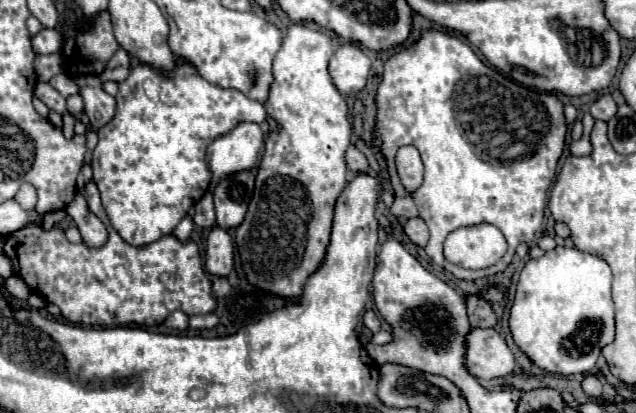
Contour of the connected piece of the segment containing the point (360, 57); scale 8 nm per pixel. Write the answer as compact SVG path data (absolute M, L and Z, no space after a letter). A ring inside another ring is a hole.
M344 43L332 55L328 71L330 71L334 87L344 97L354 97L366 85L368 71L370 71L370 59L356 45Z

